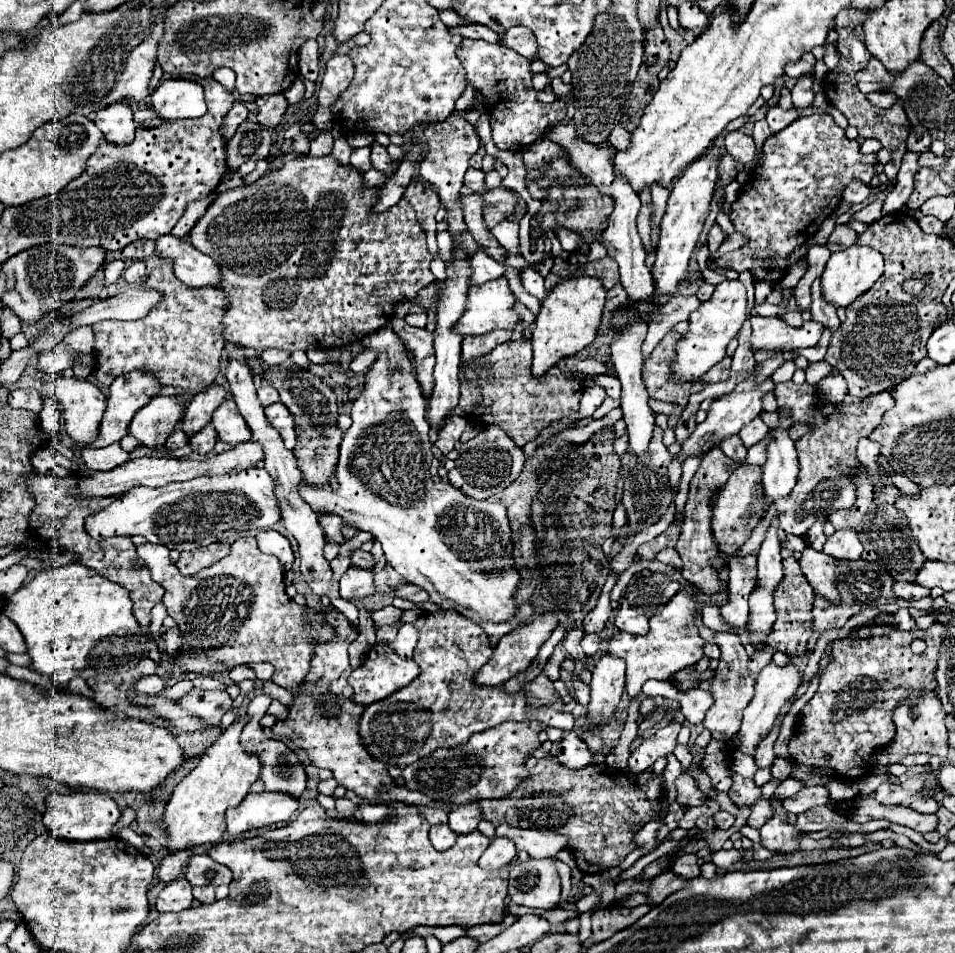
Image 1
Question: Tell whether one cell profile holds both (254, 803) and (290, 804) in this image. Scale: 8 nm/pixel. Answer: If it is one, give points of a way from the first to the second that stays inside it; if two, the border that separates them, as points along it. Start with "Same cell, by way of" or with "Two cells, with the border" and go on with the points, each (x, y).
Same cell, by way of (272, 809)

